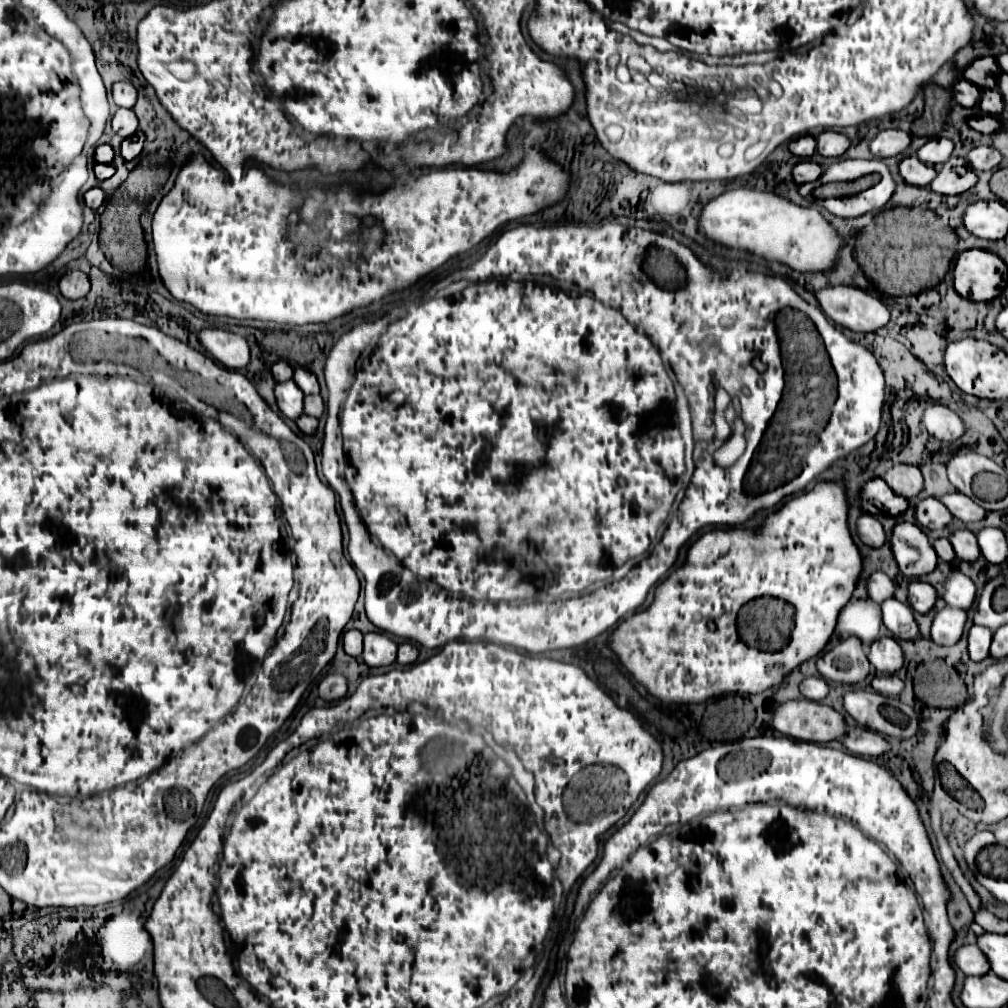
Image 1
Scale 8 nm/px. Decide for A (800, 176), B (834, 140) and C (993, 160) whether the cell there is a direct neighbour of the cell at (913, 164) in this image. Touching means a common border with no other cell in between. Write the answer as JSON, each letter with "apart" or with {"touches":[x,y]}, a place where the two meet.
{"A":"apart","B":"apart","C":"apart"}

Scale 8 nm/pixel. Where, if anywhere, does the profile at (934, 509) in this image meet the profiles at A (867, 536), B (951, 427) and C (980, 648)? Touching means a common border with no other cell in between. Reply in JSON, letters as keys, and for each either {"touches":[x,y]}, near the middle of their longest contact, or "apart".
{"A":"apart","B":"apart","C":"apart"}

